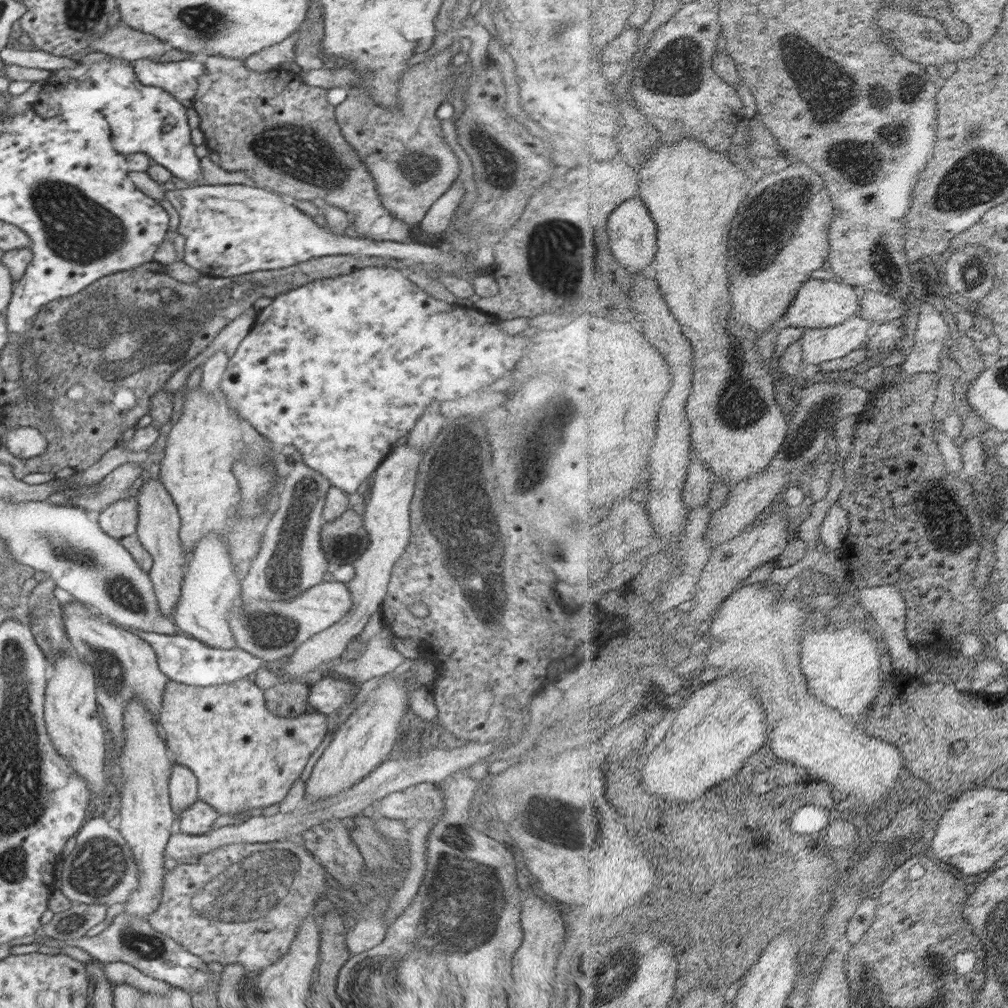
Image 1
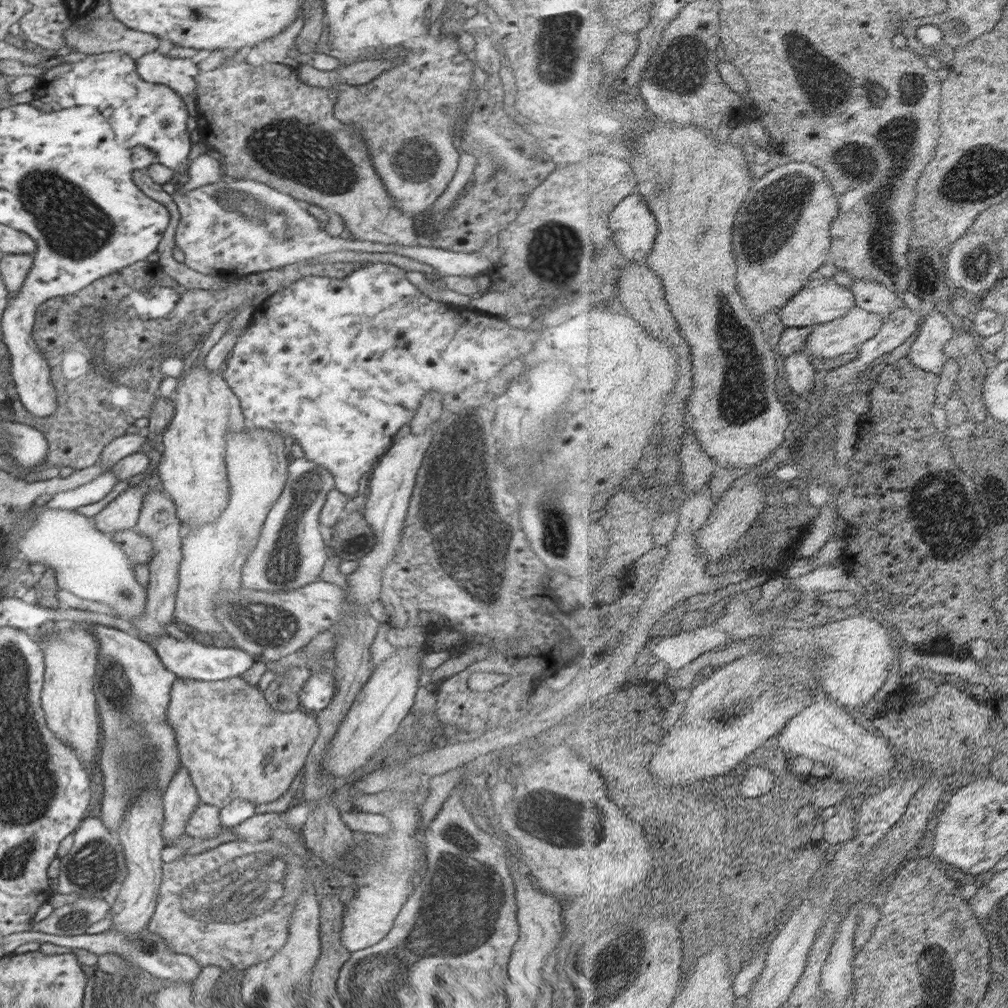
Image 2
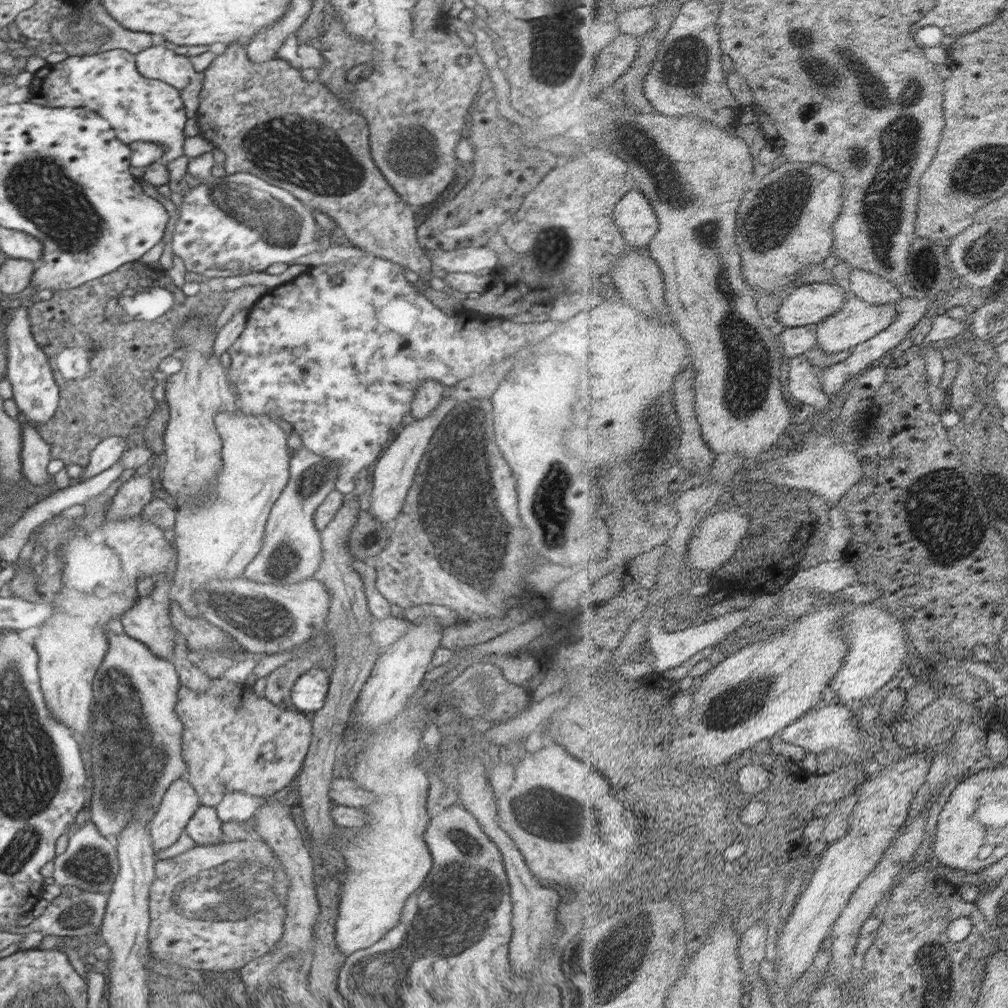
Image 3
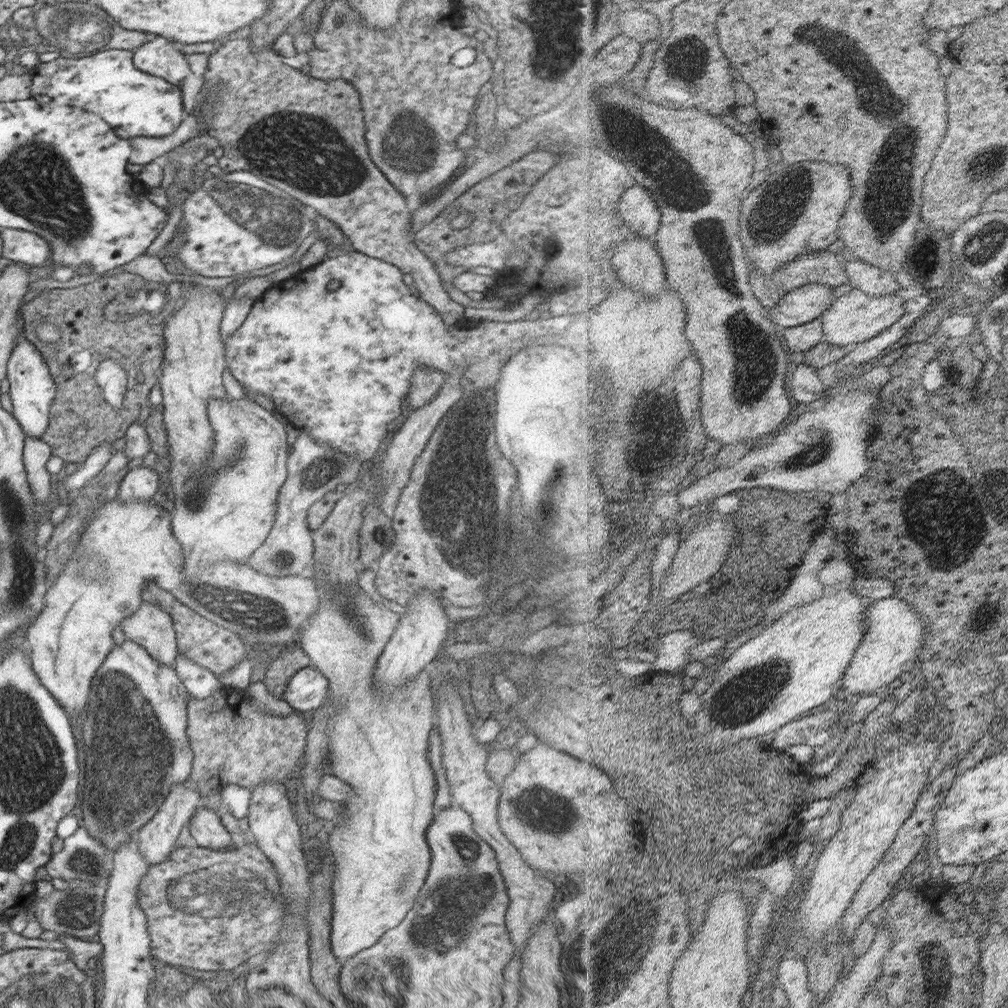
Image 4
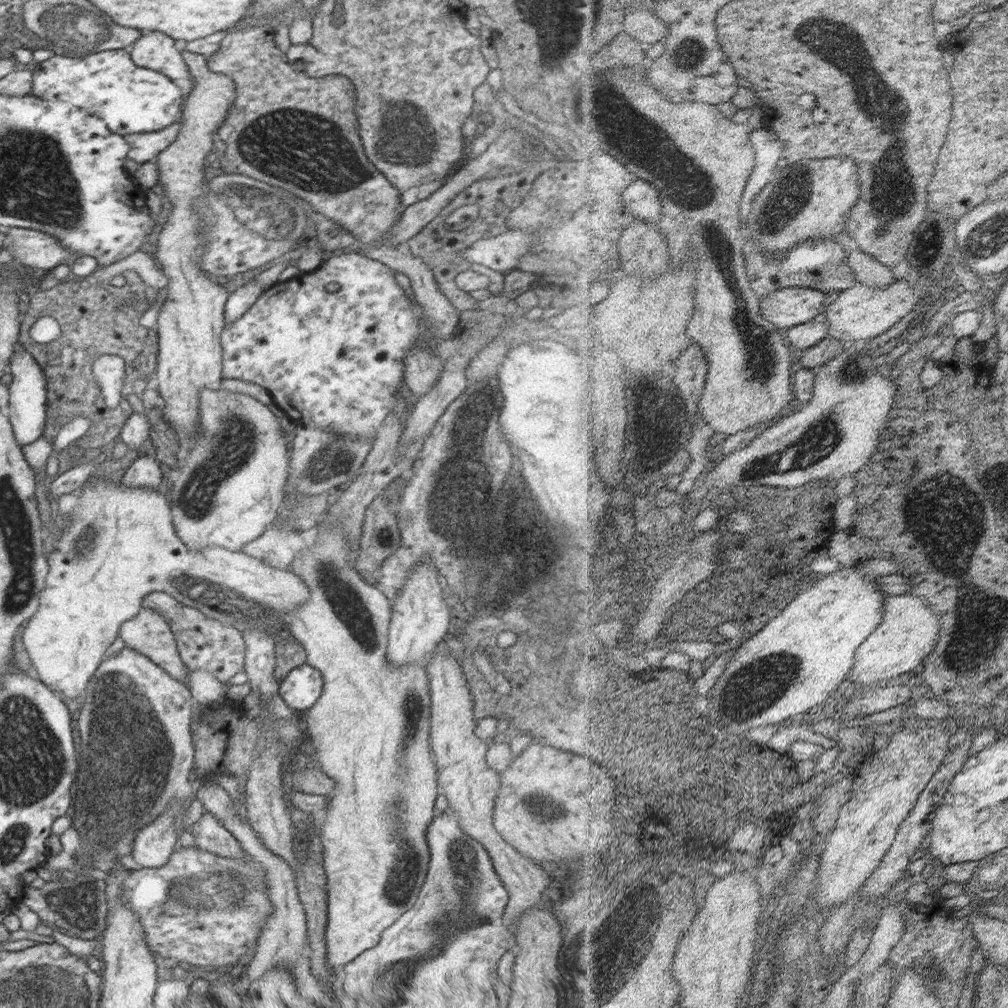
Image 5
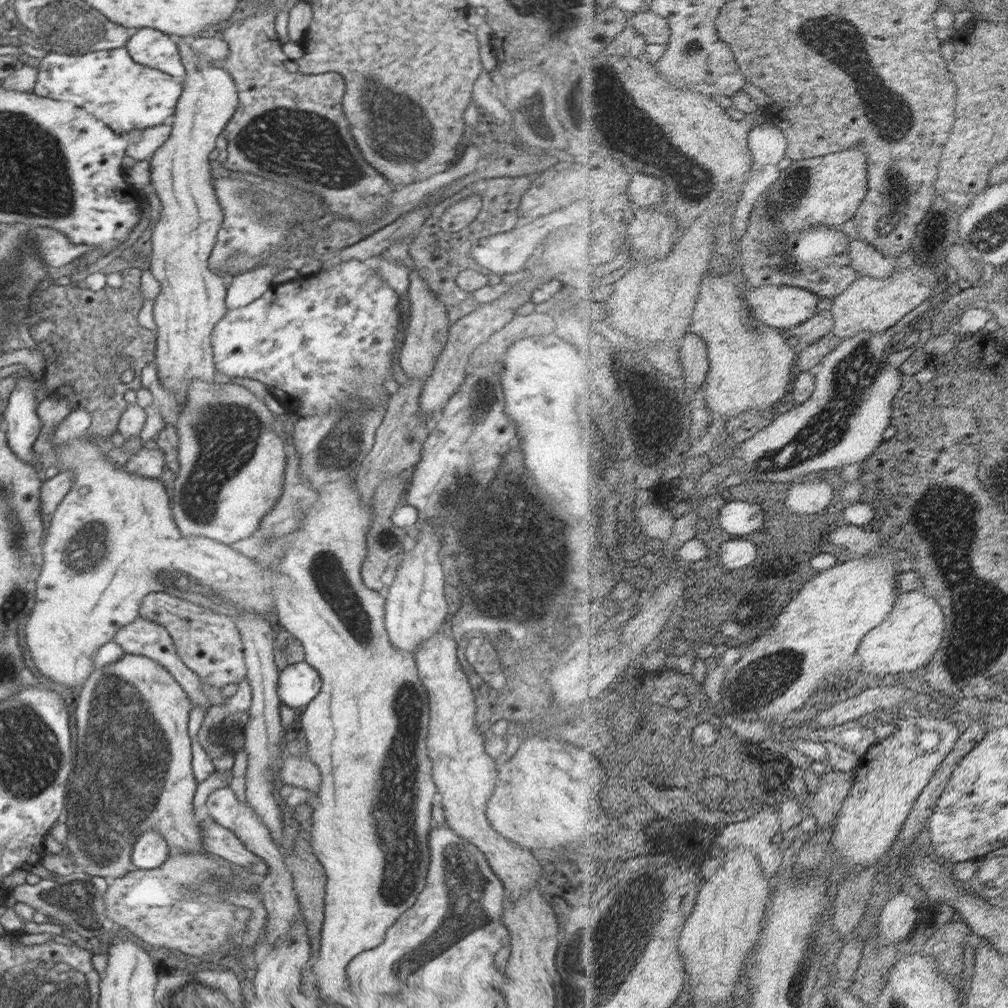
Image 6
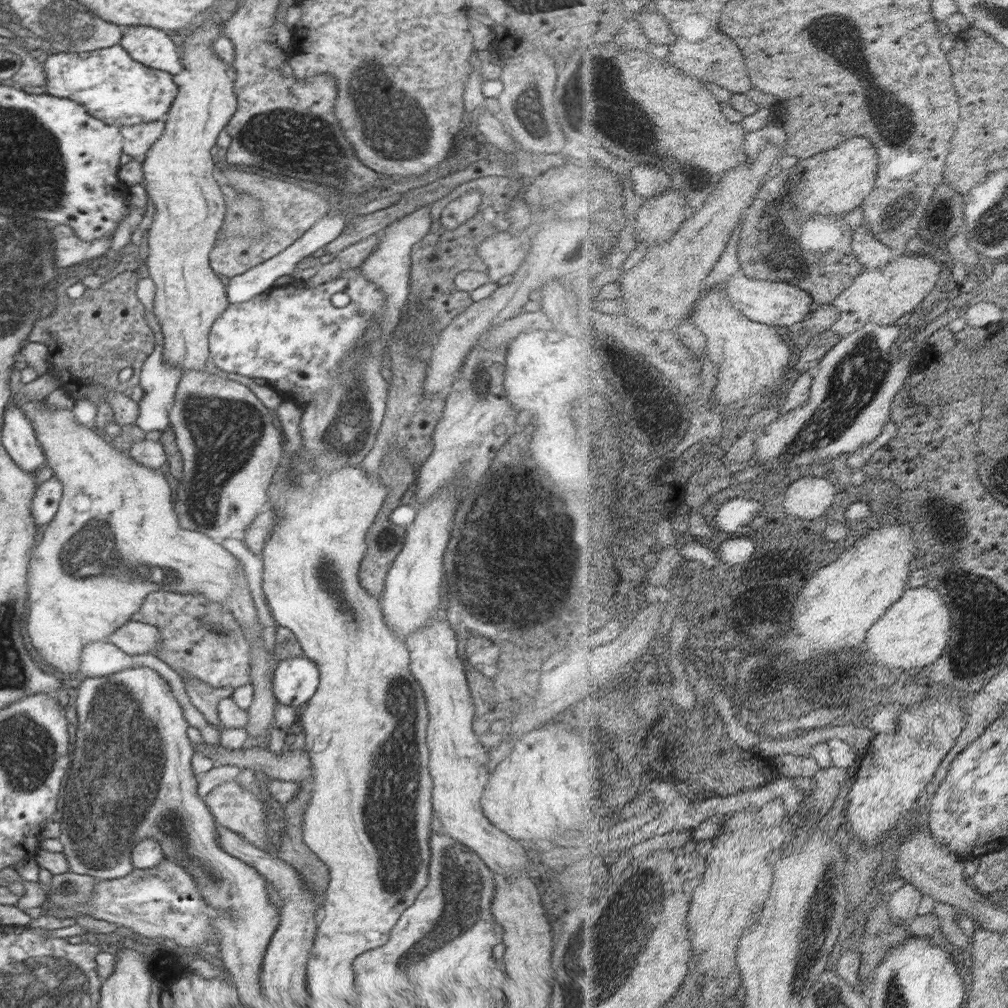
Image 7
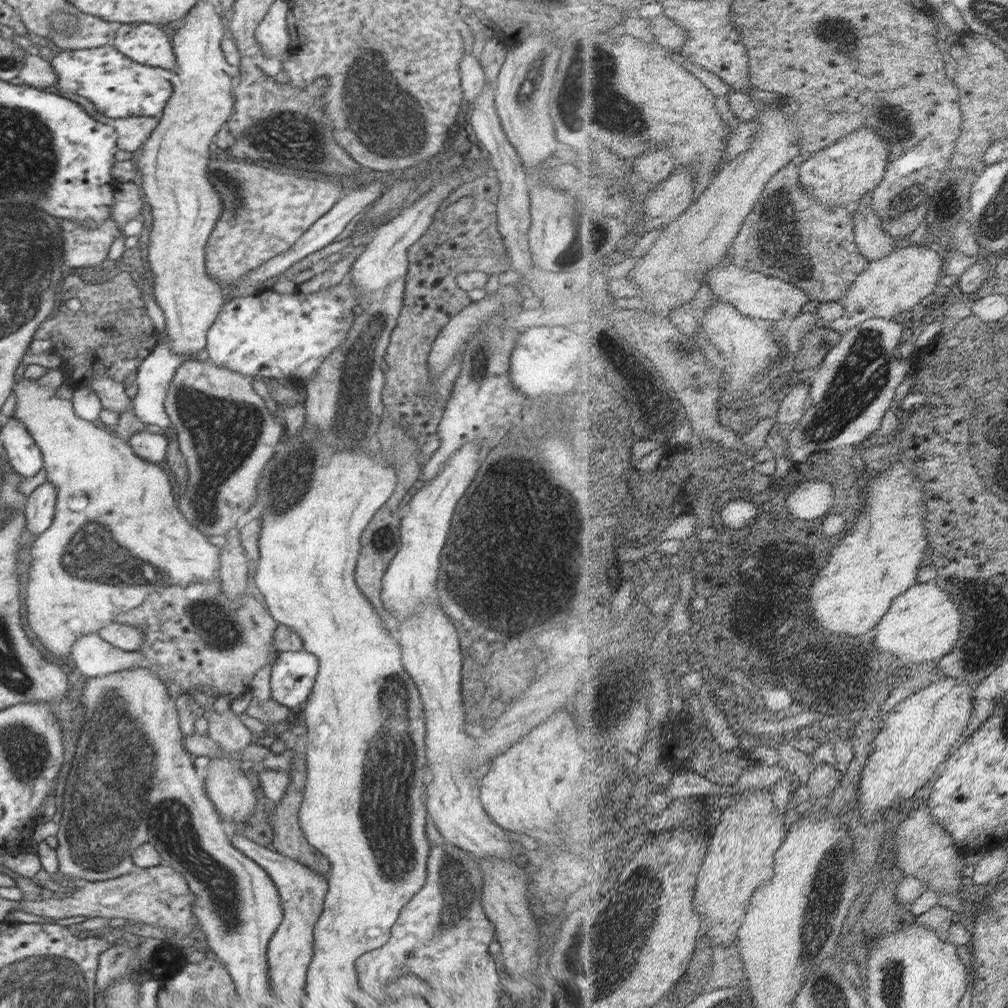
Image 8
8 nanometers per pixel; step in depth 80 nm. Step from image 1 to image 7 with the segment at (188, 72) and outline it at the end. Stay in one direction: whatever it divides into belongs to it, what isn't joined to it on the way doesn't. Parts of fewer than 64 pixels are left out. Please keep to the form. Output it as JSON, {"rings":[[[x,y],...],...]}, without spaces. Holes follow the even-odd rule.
{"rings":[[[128,26],[118,45],[136,62],[176,75],[184,68],[184,63],[179,48],[167,33],[150,26]]]}

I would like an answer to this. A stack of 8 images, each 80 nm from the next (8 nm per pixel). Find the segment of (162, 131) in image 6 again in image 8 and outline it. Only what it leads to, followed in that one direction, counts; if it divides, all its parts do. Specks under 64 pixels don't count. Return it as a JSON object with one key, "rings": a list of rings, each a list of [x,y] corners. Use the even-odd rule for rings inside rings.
{"rings":[[[66,94],[66,97],[84,108],[84,111],[98,120],[100,123],[114,127],[118,133],[117,148],[136,152],[141,148],[148,137],[154,132],[159,119],[154,116],[129,116],[128,118],[108,118],[100,112],[96,112],[94,104],[84,96],[78,94]]]}

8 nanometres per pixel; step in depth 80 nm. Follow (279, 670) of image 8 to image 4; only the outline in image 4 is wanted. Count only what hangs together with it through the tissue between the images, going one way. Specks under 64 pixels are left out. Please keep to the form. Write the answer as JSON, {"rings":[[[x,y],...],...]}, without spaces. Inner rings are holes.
{"rings":[[[308,666],[294,675],[283,694],[296,713],[319,709],[329,692],[329,680],[316,668]]]}

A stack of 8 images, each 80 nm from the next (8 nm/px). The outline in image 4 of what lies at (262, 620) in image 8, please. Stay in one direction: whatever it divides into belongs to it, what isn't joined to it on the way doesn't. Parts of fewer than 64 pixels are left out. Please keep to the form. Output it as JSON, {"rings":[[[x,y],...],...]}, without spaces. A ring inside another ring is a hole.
{"rings":[[[149,582],[142,589],[140,597],[144,602],[158,603],[160,608],[163,608],[171,616],[177,634],[178,650],[193,660],[195,664],[210,670],[217,677],[228,674],[246,658],[246,646],[238,634],[210,622],[199,612],[180,602],[172,591],[159,587],[155,582]]]}

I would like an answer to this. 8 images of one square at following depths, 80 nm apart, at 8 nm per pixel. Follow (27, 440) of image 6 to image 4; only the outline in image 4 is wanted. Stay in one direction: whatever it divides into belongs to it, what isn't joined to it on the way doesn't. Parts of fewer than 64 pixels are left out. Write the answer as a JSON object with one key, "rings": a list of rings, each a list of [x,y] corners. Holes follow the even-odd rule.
{"rings":[[[24,328],[20,330],[7,362],[7,378],[10,381],[9,394],[12,399],[12,416],[23,428],[26,435],[40,438],[40,435],[47,430],[48,411],[50,411],[52,401],[56,397],[56,386],[40,351],[25,337]]]}

